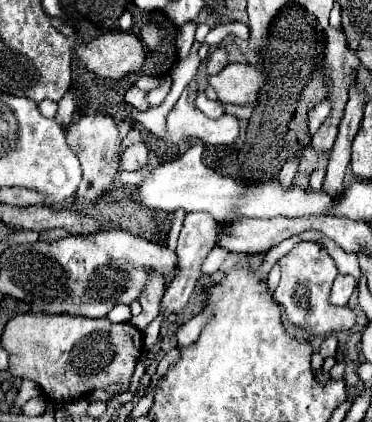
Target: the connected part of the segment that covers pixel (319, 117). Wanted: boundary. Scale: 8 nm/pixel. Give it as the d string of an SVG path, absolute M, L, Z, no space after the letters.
M328 100L320 102L320 104L312 110L312 114L310 114L310 122L308 122L310 136L314 135L320 126L322 126L322 122L330 116L330 110L332 110L332 104L330 104Z

